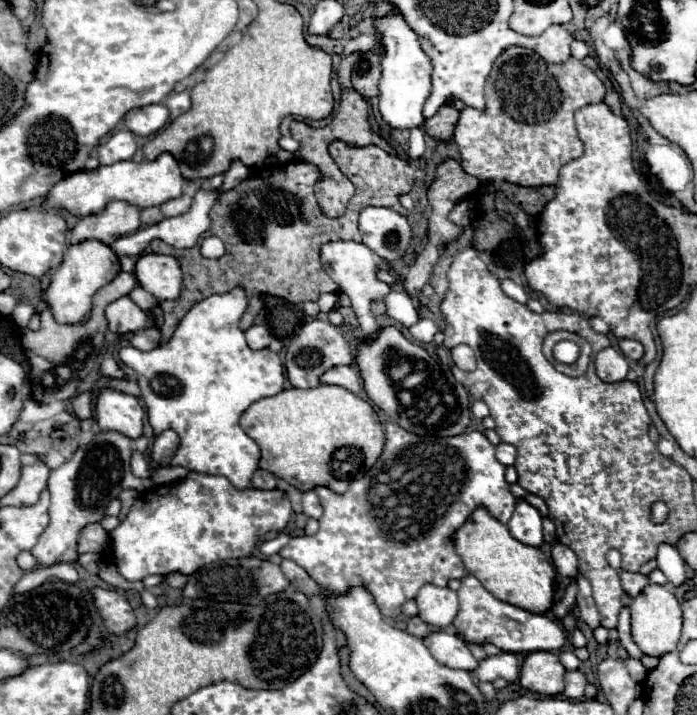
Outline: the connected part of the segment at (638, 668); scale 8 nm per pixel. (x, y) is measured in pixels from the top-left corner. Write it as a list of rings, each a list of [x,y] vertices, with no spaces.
[[[627,658],[625,664],[627,664],[627,670],[629,670],[631,678],[641,684],[645,680],[645,676],[647,676],[647,668],[639,660],[633,660],[633,658]]]

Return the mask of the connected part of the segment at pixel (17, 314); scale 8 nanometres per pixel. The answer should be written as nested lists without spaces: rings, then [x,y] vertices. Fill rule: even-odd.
[[[17,304],[11,316],[19,324],[19,328],[27,328],[27,324],[29,324],[29,320],[31,320],[33,314],[35,314],[33,306],[29,306],[29,304]]]

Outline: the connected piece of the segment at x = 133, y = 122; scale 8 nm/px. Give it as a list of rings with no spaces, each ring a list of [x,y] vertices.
[[[149,104],[143,108],[133,108],[125,114],[125,126],[137,136],[149,136],[165,126],[169,110],[163,104]]]

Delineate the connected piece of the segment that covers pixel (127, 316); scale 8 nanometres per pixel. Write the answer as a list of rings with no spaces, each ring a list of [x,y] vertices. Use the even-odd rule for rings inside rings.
[[[123,296],[107,306],[105,316],[109,320],[109,330],[117,334],[133,334],[149,326],[151,318],[143,312],[129,296]]]

